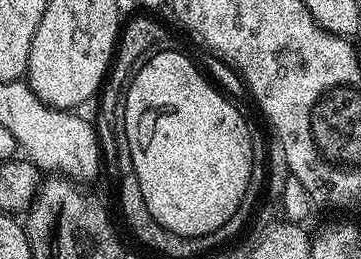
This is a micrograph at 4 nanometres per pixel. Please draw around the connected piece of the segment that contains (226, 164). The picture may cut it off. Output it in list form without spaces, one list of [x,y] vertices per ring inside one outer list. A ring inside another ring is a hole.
[[[154,51],[142,63],[126,92],[125,136],[131,170],[139,178],[147,210],[177,236],[202,236],[219,230],[239,210],[252,170],[251,124],[220,92],[205,81],[189,56]]]

